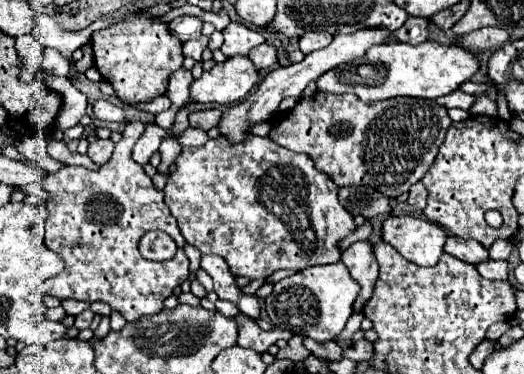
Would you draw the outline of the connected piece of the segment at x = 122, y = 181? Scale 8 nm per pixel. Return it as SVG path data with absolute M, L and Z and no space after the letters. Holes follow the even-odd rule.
M130 122L126 130L122 132L122 140L116 144L110 160L100 166L98 170L88 170L84 166L66 166L56 174L48 174L48 178L42 182L42 186L48 192L46 200L46 210L48 210L48 220L46 220L46 236L44 242L48 248L54 252L62 254L66 266L60 274L48 278L42 286L42 294L52 294L56 298L74 298L82 302L96 302L102 300L110 304L112 310L118 310L124 314L128 322L134 322L140 316L156 314L164 308L164 300L172 294L176 286L180 286L184 280L188 280L188 256L184 254L184 236L178 230L176 218L170 214L168 206L164 204L164 192L158 190L152 182L152 178L144 172L140 164L132 160L132 148L138 142L138 138L144 134L144 124L142 122ZM148 230L162 230L168 232L176 244L178 252L174 258L164 260L164 262L150 262L144 260L138 252L138 240L144 232Z

